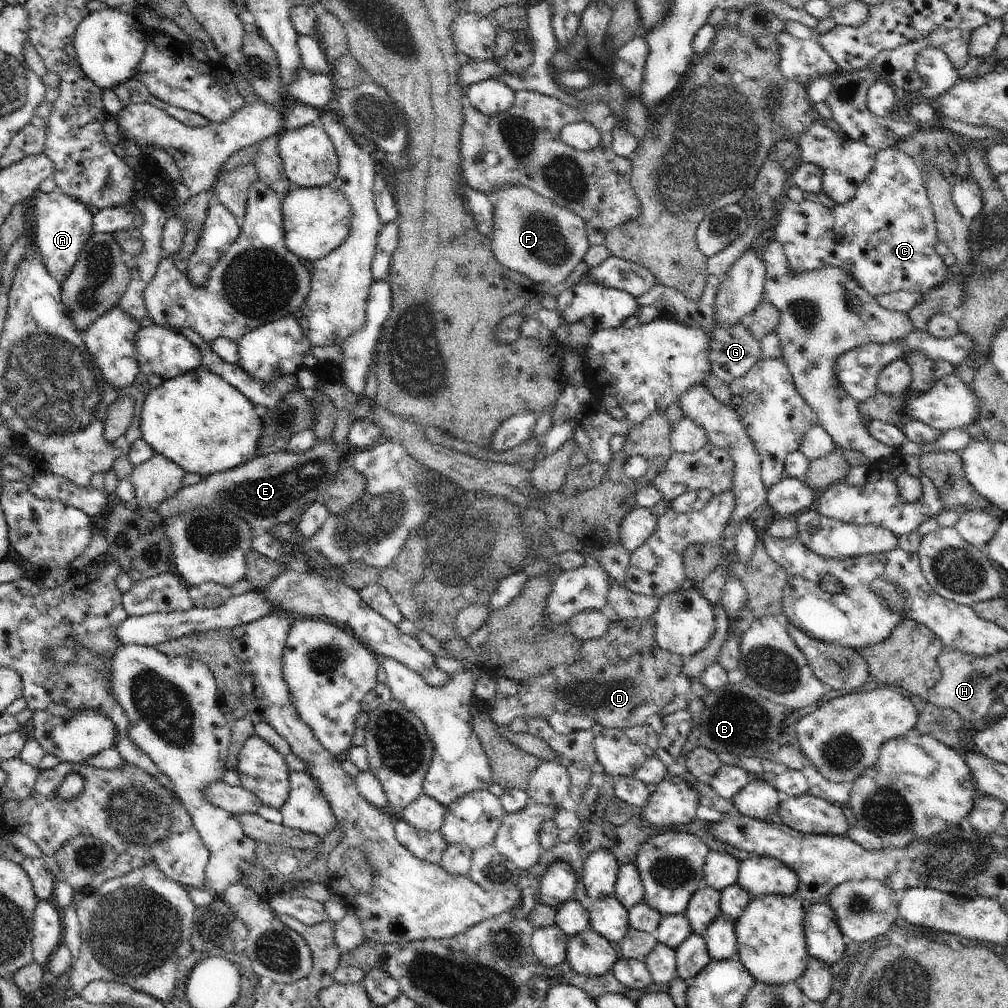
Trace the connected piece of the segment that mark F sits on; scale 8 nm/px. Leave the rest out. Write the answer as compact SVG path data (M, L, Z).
M502 185L495 190L495 193L498 199L493 203L494 230L490 238L496 260L510 270L525 274L543 291L564 282L590 248L586 221L565 206L560 206L552 199L540 196L524 185Z

